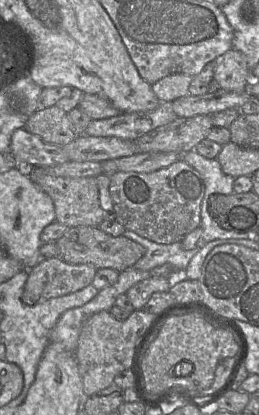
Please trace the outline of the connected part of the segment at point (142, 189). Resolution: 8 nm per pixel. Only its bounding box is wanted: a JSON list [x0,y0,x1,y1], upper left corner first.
[109,158,205,244]

